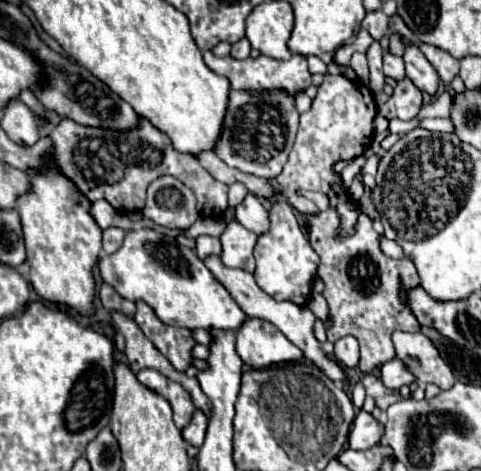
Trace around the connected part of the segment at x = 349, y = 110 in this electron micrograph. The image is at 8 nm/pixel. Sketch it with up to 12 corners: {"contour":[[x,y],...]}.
{"contour":[[324,76],[278,190],[300,214],[298,190],[324,192],[354,230],[360,210],[332,166],[372,142],[368,86]]}

